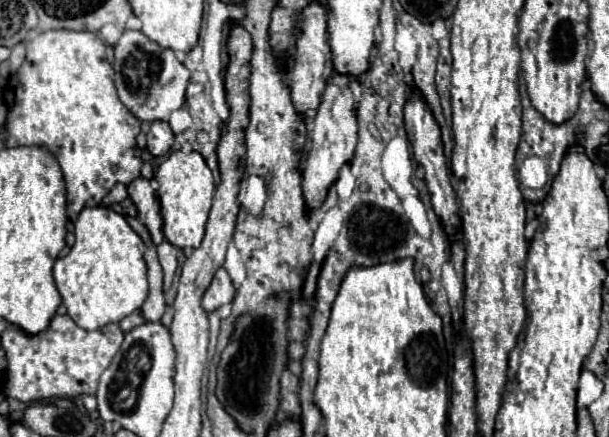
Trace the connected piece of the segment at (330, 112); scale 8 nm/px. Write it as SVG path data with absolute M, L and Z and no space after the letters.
M332 74L328 78L328 84L322 92L322 102L318 106L318 114L314 120L312 130L312 144L306 154L304 166L302 166L302 190L308 206L320 206L328 186L338 178L340 168L352 160L354 148L358 138L358 118L354 110L354 96L352 96L352 76L350 74Z

